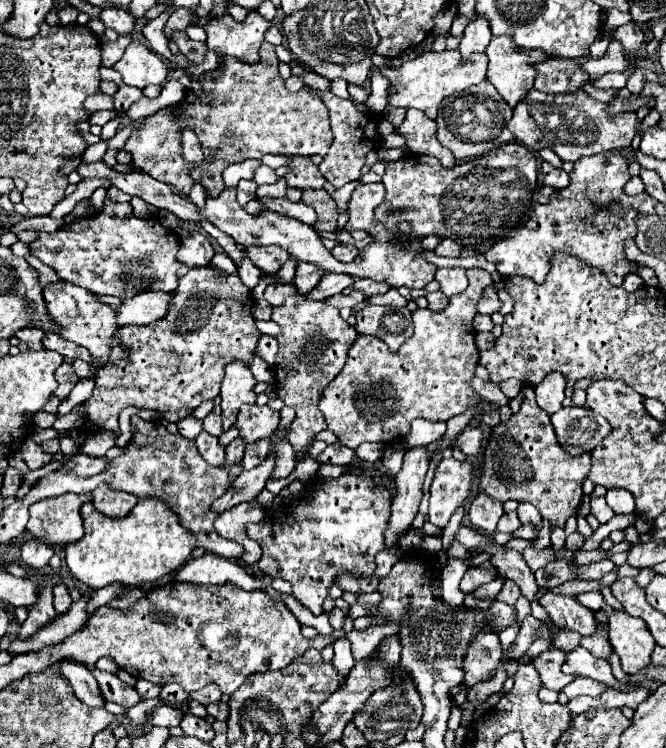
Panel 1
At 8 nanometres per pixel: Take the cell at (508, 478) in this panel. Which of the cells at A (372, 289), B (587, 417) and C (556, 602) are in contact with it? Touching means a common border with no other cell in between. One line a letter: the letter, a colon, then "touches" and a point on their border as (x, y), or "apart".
A: apart
B: touches (561, 446)
C: apart

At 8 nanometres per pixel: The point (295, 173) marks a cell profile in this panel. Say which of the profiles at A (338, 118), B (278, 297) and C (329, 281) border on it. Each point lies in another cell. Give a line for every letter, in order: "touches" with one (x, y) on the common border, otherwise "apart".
A: touches (321, 173)
B: apart
C: apart

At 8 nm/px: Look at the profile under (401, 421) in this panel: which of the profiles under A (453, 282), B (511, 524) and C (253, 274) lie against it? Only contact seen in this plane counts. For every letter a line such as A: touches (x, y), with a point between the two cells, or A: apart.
A: touches (466, 285)
B: apart
C: apart

